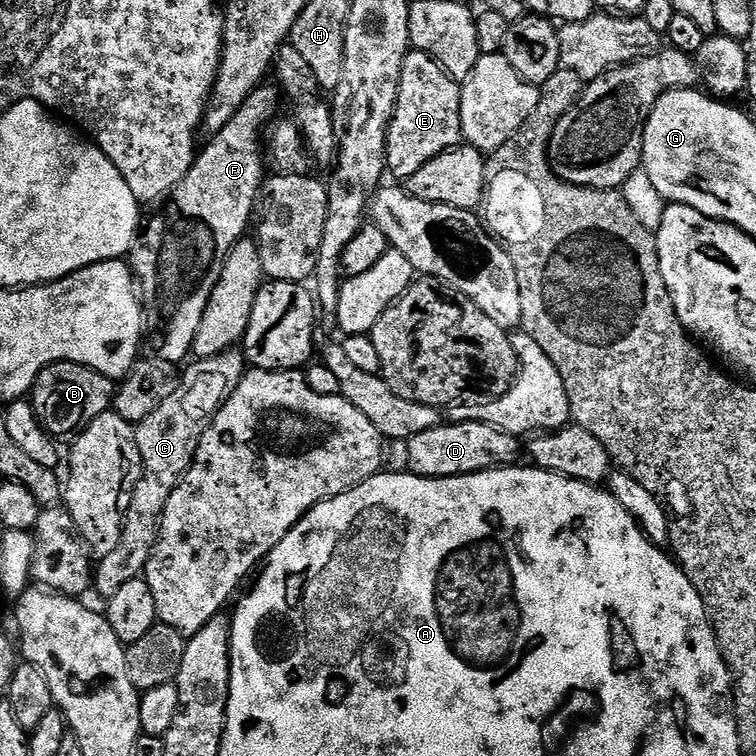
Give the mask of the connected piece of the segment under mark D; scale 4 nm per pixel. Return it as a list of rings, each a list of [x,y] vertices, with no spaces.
[[[482,422],[441,423],[439,428],[422,430],[422,434],[414,434],[414,438],[406,441],[406,448],[408,448],[407,467],[418,476],[436,478],[465,476],[485,472],[491,468],[510,468],[519,465],[522,460],[521,437],[511,436]]]

